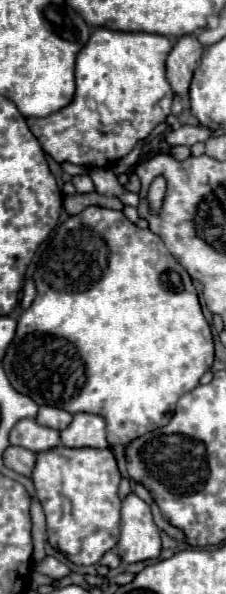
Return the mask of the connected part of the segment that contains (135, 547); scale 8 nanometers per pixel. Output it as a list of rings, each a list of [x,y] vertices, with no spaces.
[[[130,492],[122,500],[122,534],[118,554],[124,562],[142,562],[160,556],[160,530],[152,520],[150,506]]]

